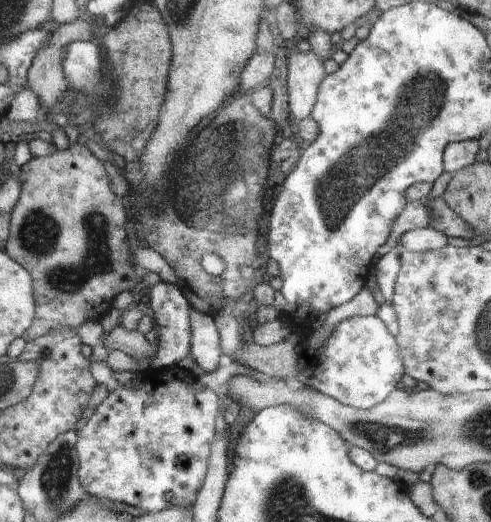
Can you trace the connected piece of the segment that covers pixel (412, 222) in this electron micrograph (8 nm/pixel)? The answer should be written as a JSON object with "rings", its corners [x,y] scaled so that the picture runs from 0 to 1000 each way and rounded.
{"rings":[[[829,385],[825,402],[811,414],[802,427],[800,444],[794,448],[792,460],[768,483],[768,494],[778,494],[788,483],[815,469],[815,456],[827,443],[868,437],[876,429],[876,406],[868,398],[866,385]]]}

